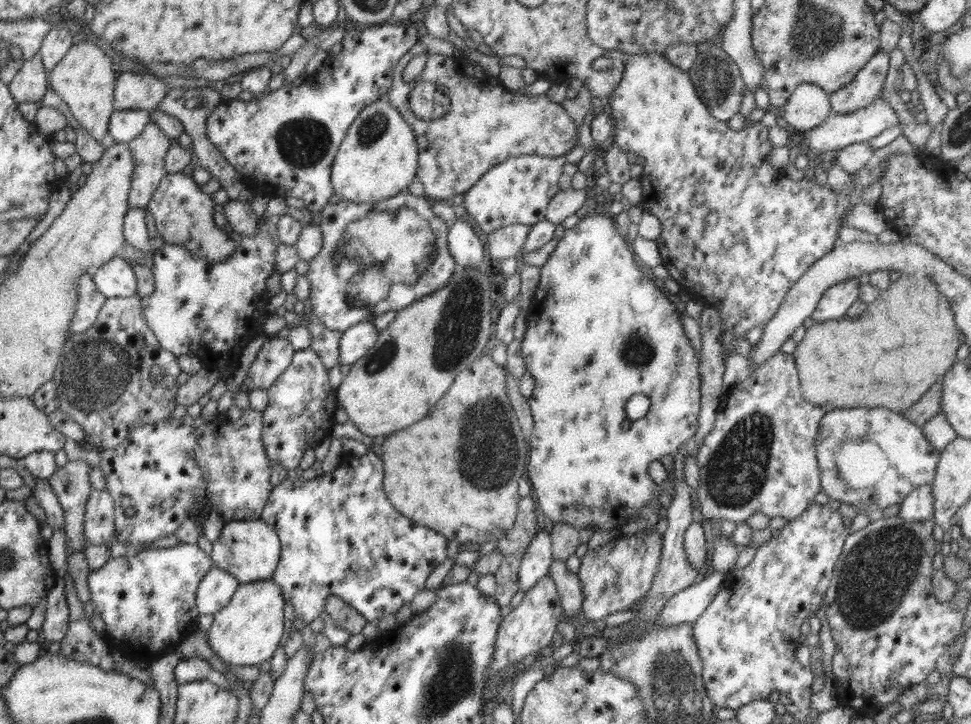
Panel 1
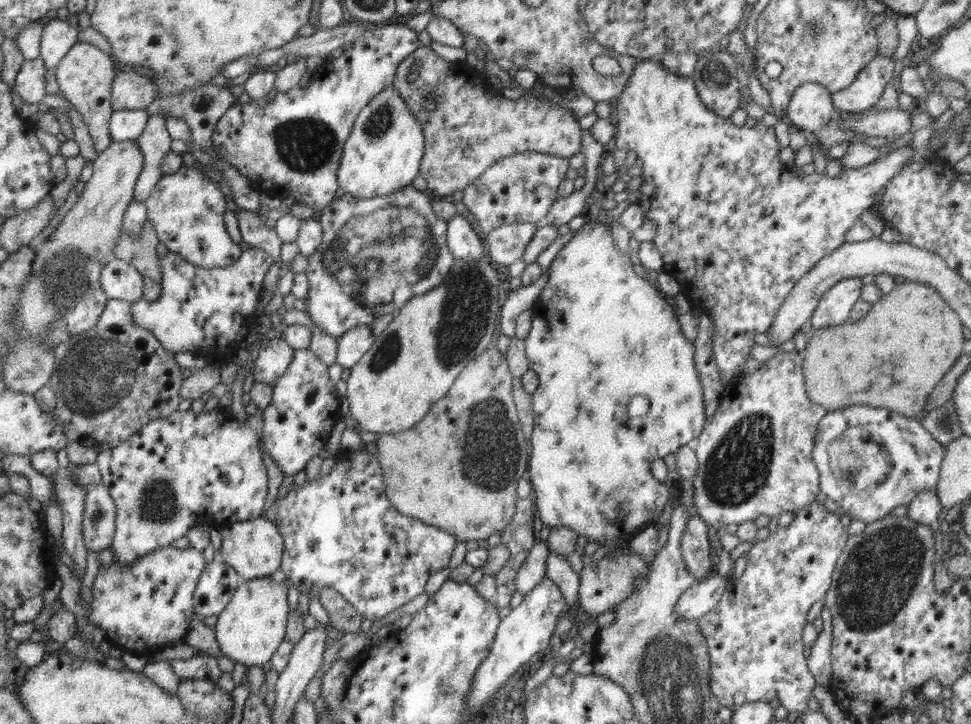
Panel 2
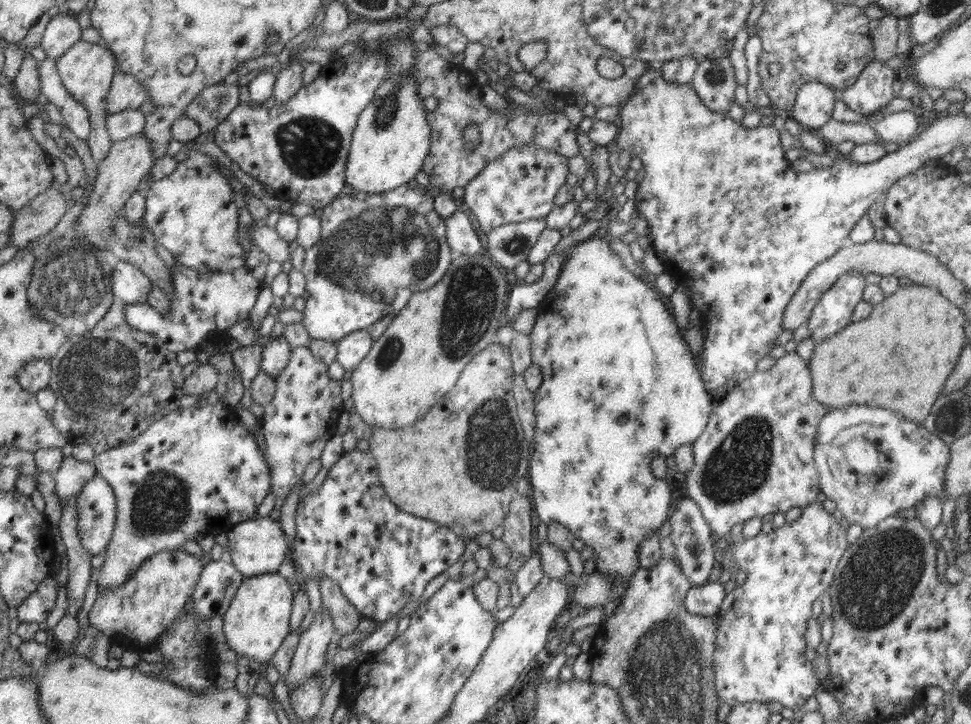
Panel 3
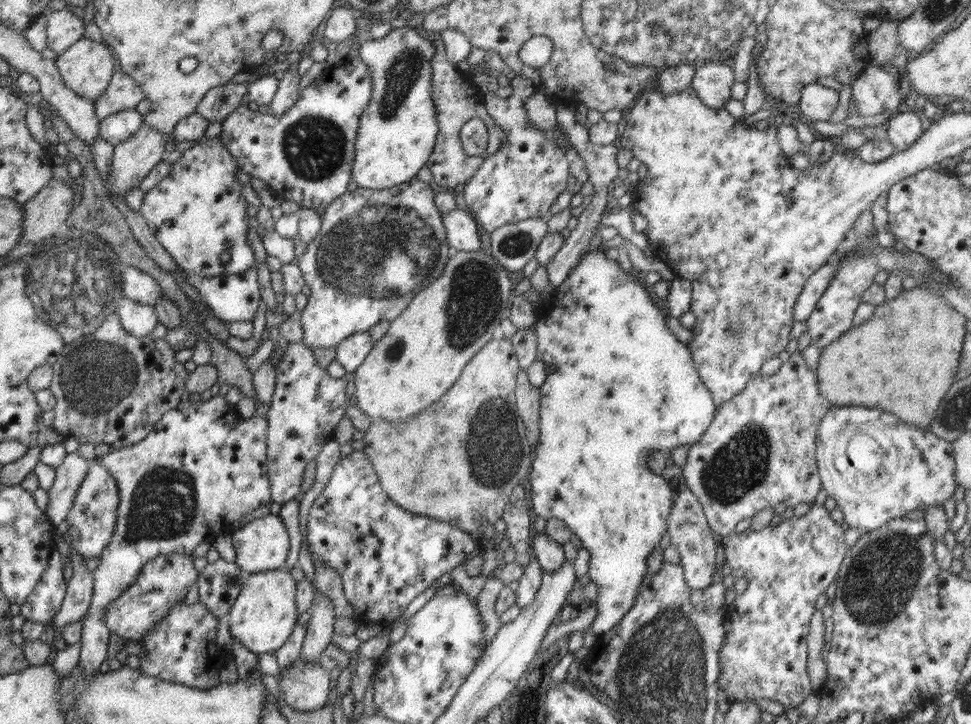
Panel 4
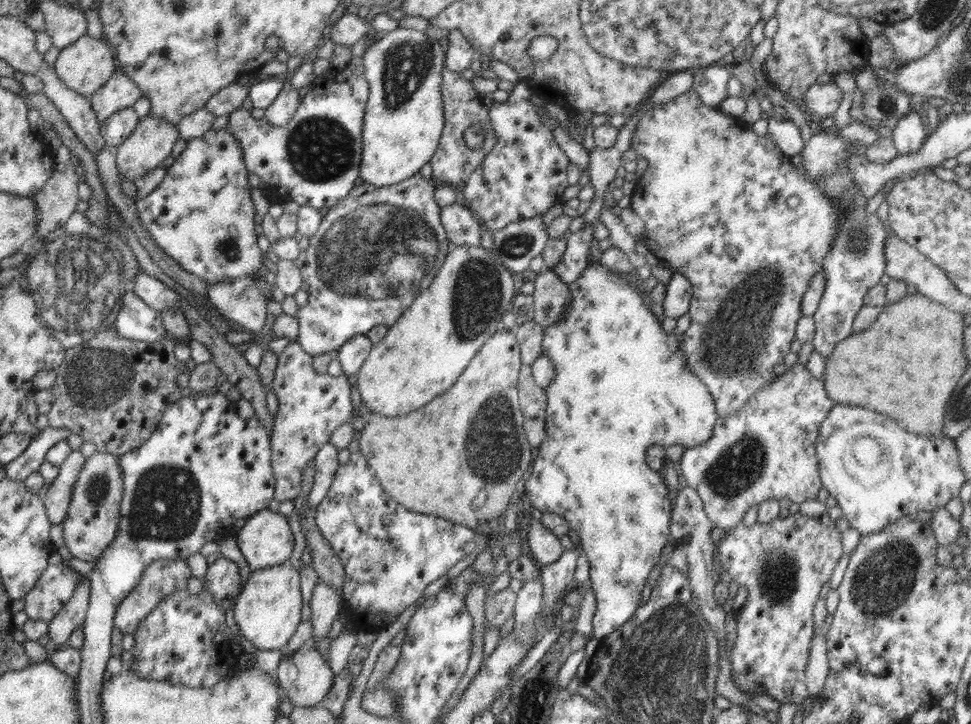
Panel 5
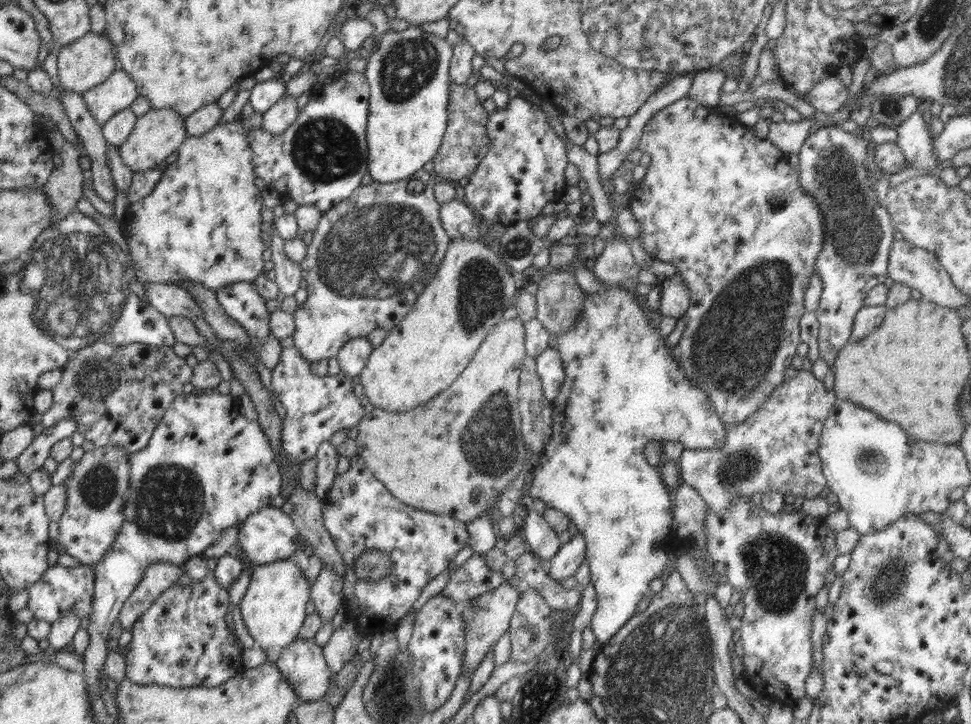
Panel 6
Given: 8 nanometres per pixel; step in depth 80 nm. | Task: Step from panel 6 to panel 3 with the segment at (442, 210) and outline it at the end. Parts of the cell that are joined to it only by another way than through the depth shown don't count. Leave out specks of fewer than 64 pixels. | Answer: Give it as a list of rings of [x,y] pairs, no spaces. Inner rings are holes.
[[[457,211],[445,220],[445,224],[446,240],[454,255],[474,256],[483,252],[478,234],[464,212]]]

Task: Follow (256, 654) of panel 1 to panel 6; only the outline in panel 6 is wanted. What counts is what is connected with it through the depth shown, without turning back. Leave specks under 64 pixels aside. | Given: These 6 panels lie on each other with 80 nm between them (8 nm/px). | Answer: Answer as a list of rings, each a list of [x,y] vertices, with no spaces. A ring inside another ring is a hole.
[[[291,558],[252,567],[252,581],[240,602],[240,612],[257,646],[268,651],[279,651],[296,640],[307,617],[306,605],[312,585]]]

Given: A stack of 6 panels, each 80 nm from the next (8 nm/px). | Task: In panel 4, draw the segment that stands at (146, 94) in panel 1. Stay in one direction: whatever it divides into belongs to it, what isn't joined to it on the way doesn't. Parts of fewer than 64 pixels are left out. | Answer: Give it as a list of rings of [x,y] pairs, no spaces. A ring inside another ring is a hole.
[[[116,71],[104,95],[93,101],[96,117],[100,122],[115,113],[134,109],[144,98],[140,86],[130,76]]]

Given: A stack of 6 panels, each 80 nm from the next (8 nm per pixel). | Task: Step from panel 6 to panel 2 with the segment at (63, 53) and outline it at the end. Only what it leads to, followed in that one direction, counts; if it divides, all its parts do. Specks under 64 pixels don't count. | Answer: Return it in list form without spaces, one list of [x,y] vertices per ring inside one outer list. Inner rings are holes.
[[[78,41],[58,63],[54,73],[62,97],[82,115],[94,150],[97,153],[104,152],[113,142],[109,133],[110,118],[114,112],[110,106],[110,96],[116,77],[113,57],[90,43]]]

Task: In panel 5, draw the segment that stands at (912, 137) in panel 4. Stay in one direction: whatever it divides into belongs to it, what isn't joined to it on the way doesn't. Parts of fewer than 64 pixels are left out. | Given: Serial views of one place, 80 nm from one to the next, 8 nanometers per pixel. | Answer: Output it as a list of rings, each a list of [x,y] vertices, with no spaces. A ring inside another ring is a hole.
[[[918,109],[897,121],[892,129],[892,142],[899,155],[916,154],[924,146],[928,134],[925,118]]]

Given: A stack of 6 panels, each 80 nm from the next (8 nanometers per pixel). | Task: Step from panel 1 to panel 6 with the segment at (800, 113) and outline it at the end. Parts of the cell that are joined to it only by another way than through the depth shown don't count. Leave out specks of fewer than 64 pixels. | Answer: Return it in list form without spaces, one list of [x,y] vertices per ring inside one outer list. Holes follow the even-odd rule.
[[[826,74],[803,98],[816,111],[831,114],[840,111],[851,95],[837,74]]]

